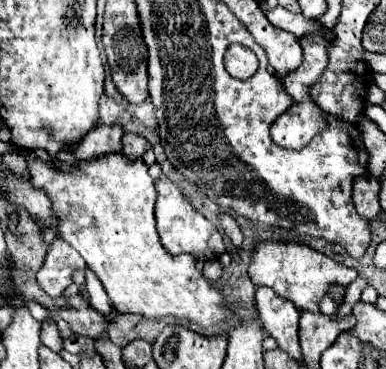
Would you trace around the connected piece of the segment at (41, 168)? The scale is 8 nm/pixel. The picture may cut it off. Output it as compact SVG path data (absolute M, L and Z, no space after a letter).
M20 149L17 153L28 163L30 183L36 189L46 191L50 197L52 213L58 217L58 235L70 243L84 257L86 265L98 275L116 311L142 313L150 319L176 315L188 319L190 323L198 323L200 327L210 327L230 317L230 309L222 305L222 293L216 291L196 269L196 259L188 255L172 257L160 245L154 219L154 179L148 175L148 167L142 157L128 159L124 153L108 153L88 161L76 161L70 171L62 171L54 161L42 161L29 150Z

